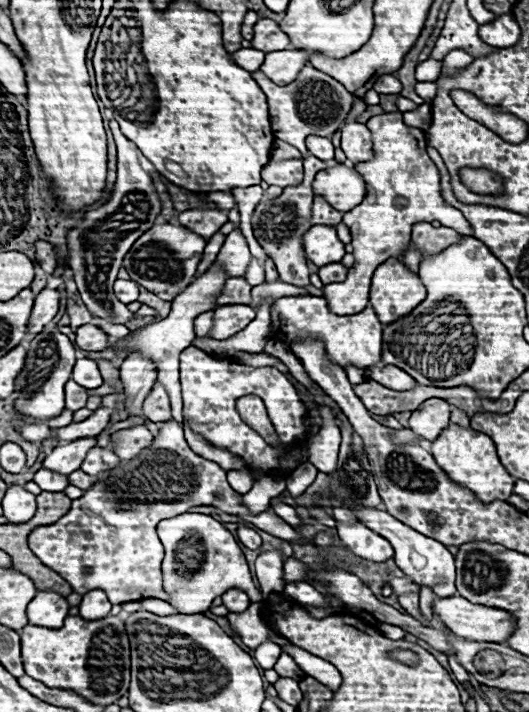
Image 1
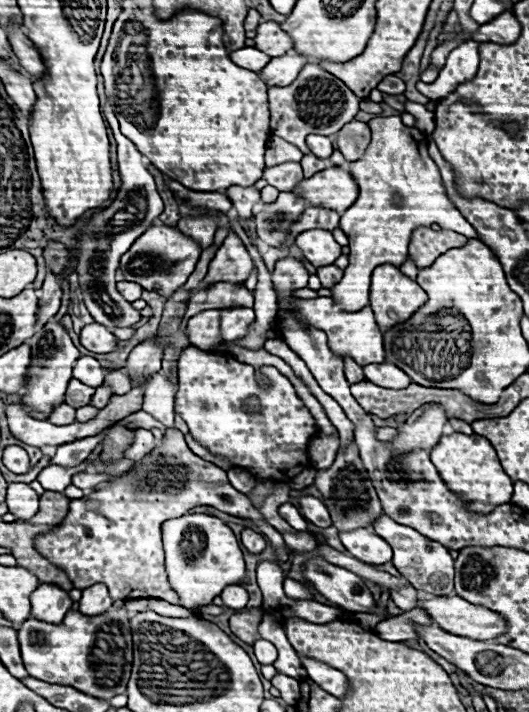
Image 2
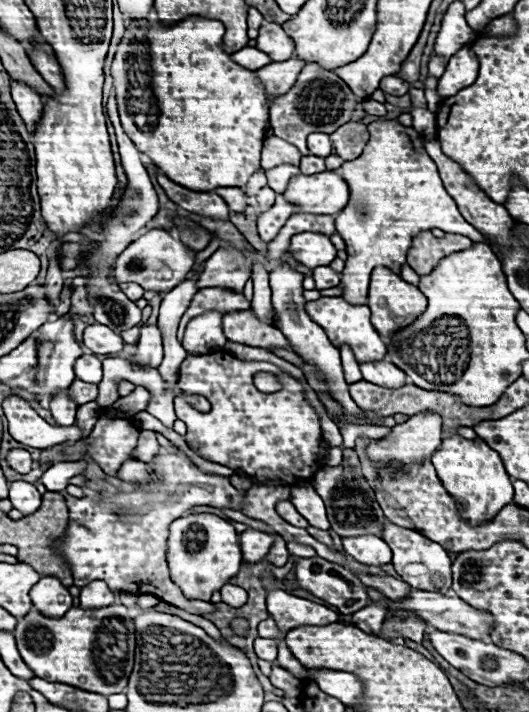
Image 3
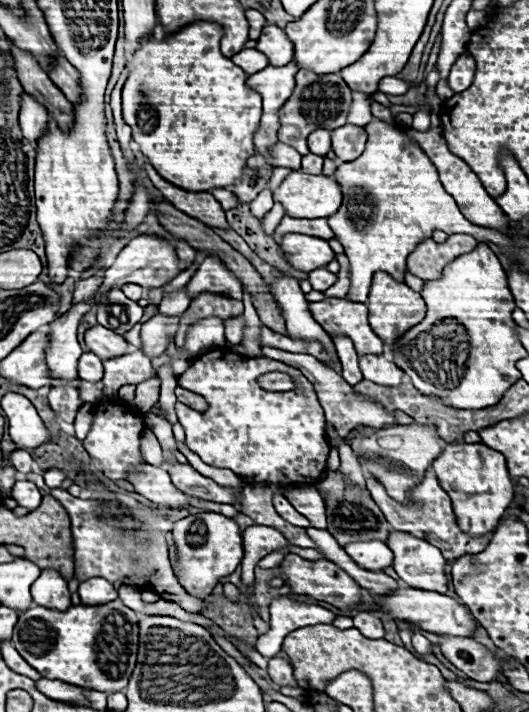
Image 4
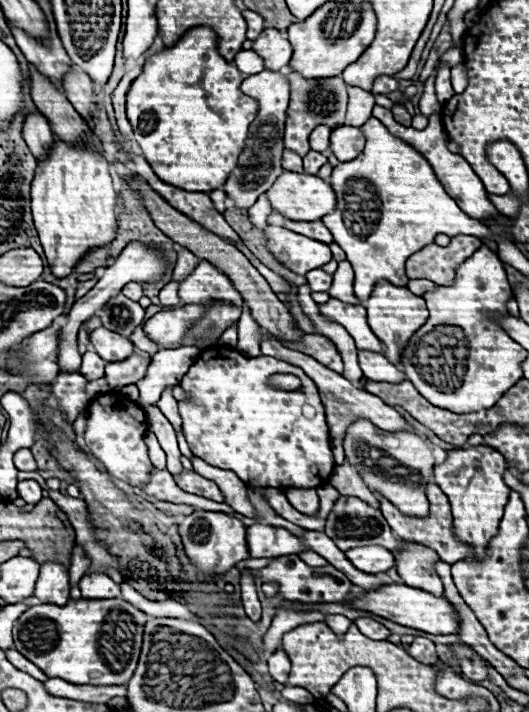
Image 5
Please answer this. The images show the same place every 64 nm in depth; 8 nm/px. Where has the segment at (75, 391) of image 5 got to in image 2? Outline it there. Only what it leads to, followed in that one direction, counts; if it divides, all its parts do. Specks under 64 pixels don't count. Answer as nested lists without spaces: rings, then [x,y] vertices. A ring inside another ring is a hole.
[[[60,404],[60,408],[56,408],[50,416],[48,416],[48,420],[52,422],[52,424],[56,424],[56,426],[66,426],[66,424],[72,424],[74,422],[74,408],[72,406],[68,406],[68,404]]]

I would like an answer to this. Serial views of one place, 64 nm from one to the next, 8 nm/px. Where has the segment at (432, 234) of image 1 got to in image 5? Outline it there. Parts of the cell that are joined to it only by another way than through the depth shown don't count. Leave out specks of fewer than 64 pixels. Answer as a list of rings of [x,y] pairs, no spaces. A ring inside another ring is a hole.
[[[464,234],[451,238],[448,246],[428,244],[408,258],[408,278],[426,278],[436,284],[450,284],[458,264],[468,258],[480,244],[482,240]]]

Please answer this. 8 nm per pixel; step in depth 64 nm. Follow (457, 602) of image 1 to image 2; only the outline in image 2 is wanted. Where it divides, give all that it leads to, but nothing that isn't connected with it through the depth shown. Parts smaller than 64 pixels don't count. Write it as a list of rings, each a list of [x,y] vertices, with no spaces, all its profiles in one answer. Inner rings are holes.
[[[432,596],[430,600],[420,600],[420,606],[450,634],[492,640],[506,632],[506,620],[498,612],[470,604],[460,596]]]

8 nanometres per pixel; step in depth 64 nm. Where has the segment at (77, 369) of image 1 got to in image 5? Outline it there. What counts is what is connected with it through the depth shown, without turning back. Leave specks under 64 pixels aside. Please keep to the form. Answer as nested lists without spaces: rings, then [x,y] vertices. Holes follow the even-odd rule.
[[[86,352],[86,354],[82,354],[80,374],[86,380],[98,380],[104,376],[104,366],[106,366],[106,362],[96,352]]]

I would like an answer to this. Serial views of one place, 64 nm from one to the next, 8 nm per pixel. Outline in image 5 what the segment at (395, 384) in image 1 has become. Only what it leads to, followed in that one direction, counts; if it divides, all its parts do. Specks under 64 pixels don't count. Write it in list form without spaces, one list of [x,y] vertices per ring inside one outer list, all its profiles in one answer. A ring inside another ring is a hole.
[[[358,352],[358,356],[360,356],[360,368],[364,372],[364,378],[374,382],[390,382],[390,384],[398,384],[404,380],[404,372],[400,372],[382,354]]]

